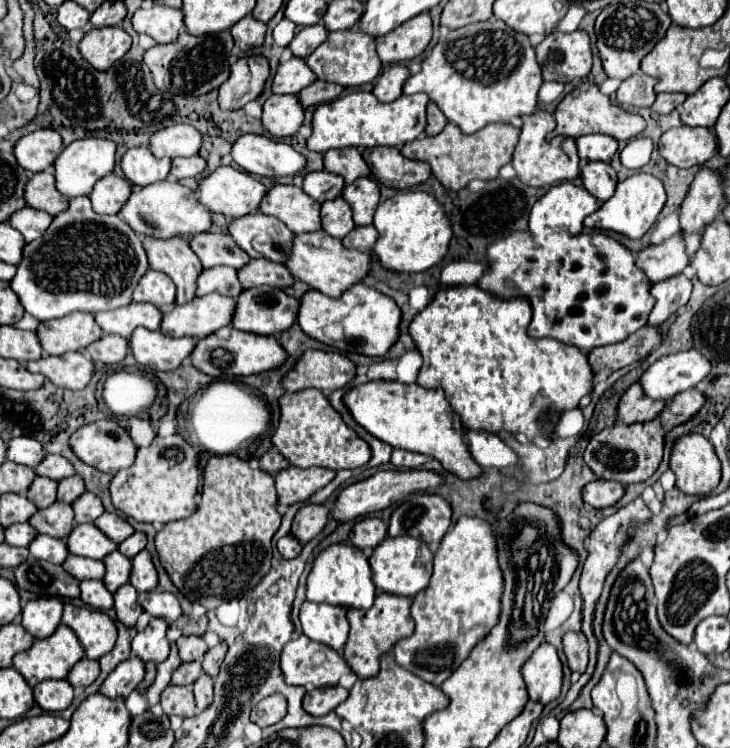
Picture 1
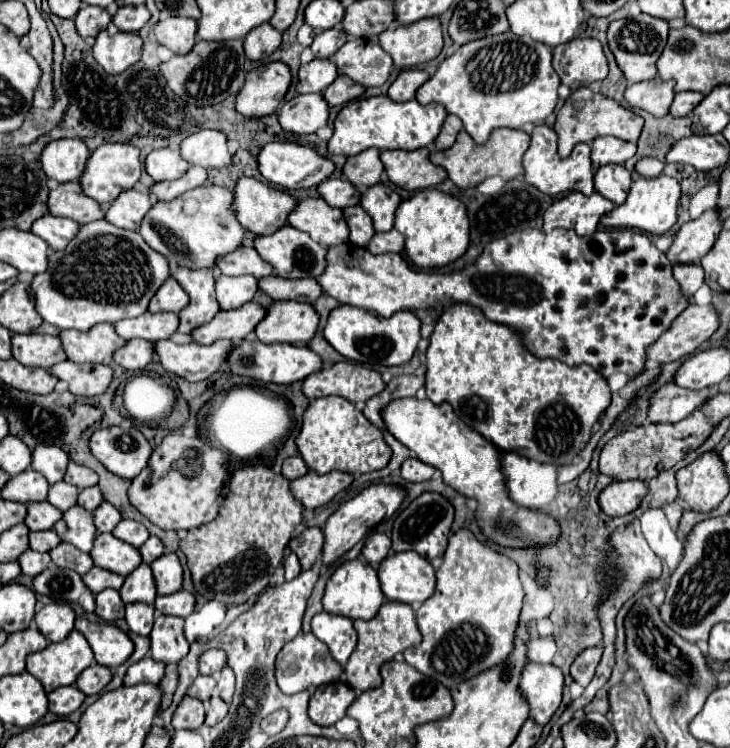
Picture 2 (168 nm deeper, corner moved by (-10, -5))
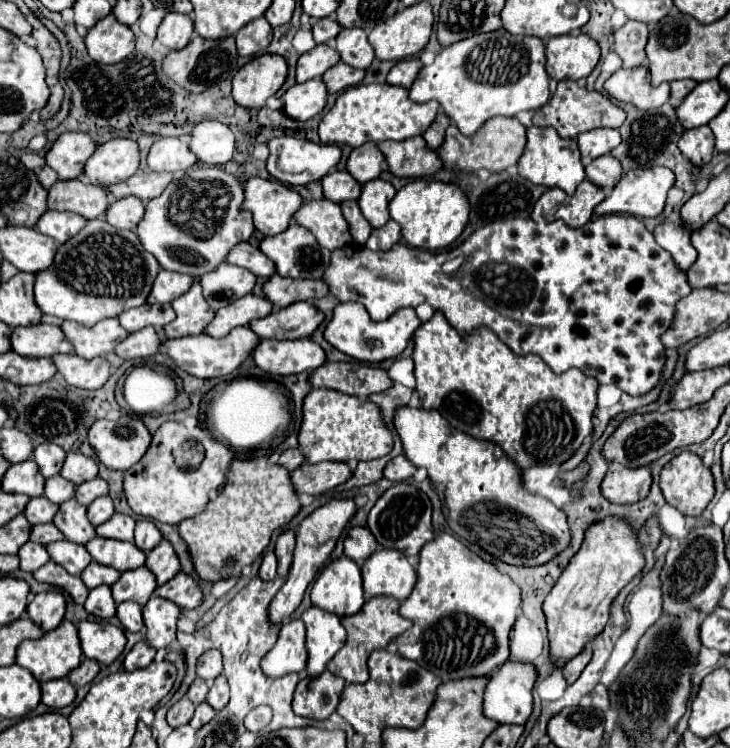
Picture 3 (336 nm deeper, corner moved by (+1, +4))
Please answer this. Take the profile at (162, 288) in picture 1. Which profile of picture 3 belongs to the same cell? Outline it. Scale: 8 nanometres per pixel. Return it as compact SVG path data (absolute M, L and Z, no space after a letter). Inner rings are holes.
M162 269L148 295L148 303L170 303L176 297L184 295L192 287L192 283L194 283L194 279L188 275Z

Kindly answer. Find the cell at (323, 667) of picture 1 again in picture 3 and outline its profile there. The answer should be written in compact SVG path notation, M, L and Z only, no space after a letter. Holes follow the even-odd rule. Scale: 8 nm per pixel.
M302 619L284 621L274 649L262 659L262 669L270 677L300 673L306 669L306 627Z

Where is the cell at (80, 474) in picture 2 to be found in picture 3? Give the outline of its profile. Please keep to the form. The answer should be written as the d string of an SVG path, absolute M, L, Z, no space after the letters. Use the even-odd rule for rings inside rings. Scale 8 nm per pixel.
M68 453L64 467L60 471L62 477L66 477L68 481L80 485L88 479L94 479L98 475L98 463L86 455L80 453Z

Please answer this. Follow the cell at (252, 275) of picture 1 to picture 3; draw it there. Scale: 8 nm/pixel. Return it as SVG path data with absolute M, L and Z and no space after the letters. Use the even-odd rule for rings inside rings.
M278 273L272 275L264 283L264 293L274 303L276 309L288 307L296 301L312 301L312 299L318 299L318 297L326 297L328 291L330 289L324 281L290 279L290 277L280 277Z

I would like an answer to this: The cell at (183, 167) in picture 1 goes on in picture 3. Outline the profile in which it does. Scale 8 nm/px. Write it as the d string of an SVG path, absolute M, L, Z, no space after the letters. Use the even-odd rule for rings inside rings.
M138 171L136 175L132 175L130 179L122 181L122 183L116 183L116 185L110 185L106 187L110 193L114 193L116 199L120 197L138 197L140 201L150 201L154 199L156 195L160 195L168 183L174 179L172 173L154 173L154 171Z

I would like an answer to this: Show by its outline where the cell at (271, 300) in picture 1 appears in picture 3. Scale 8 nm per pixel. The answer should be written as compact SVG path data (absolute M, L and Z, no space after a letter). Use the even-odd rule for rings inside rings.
M300 301L252 321L250 329L262 339L302 339L312 337L322 321L324 313L320 309L308 301Z

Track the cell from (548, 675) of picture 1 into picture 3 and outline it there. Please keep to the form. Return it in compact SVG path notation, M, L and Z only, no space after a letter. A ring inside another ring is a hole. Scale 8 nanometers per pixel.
M506 661L498 671L494 671L484 689L484 715L496 723L508 725L524 725L528 715L532 713L532 685L536 679L536 671L530 663L514 663Z

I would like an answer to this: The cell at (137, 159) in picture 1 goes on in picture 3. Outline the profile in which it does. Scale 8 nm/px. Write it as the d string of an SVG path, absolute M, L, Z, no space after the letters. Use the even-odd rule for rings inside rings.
M174 137L156 141L148 153L148 167L152 171L188 171L196 161L198 157L188 149L188 145Z

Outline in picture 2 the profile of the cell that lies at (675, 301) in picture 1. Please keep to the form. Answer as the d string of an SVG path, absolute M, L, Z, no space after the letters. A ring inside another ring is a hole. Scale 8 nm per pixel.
M675 264L673 276L681 286L681 294L689 300L703 286L703 268L701 264Z

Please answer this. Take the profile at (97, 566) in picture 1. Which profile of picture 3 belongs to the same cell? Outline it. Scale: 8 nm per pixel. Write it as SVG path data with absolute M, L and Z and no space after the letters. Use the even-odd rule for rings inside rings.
M92 561L84 571L82 571L82 581L88 589L94 589L98 585L114 585L120 579L120 571L112 569L112 567L104 567L96 561Z

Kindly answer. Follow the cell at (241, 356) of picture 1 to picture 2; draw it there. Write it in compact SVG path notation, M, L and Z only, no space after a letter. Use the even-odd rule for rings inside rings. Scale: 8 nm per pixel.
M241 340L231 354L227 354L227 366L235 376L247 376L261 382L273 384L291 384L297 380L307 378L309 374L321 368L321 358L311 352L307 346L293 346L293 344L263 344L259 340Z

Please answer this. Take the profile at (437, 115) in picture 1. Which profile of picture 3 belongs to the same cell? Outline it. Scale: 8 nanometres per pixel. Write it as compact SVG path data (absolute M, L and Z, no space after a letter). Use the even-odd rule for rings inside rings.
M440 113L440 117L436 117L436 121L428 127L428 131L424 133L424 139L426 139L430 149L438 149L442 145L444 131L446 131L448 125L450 125L450 119L444 113Z

